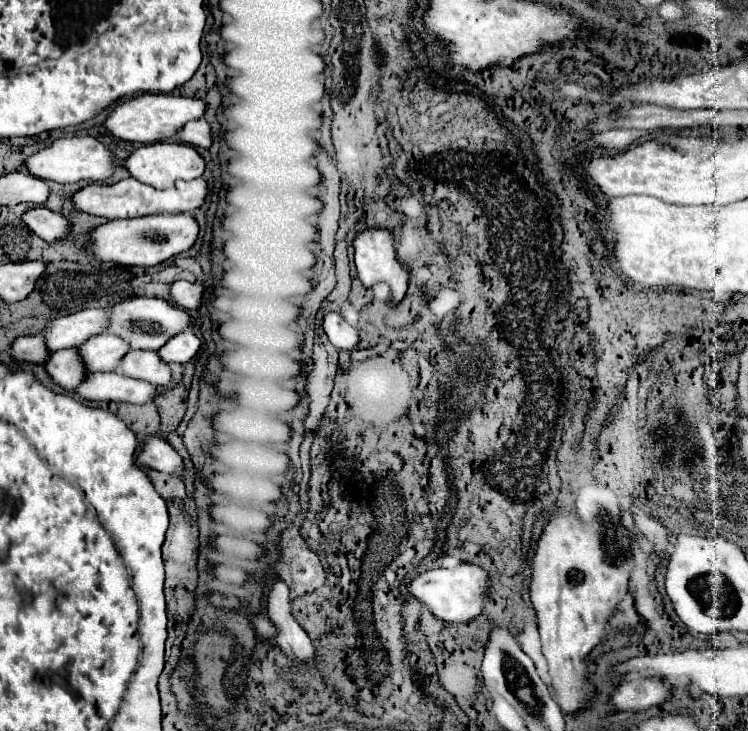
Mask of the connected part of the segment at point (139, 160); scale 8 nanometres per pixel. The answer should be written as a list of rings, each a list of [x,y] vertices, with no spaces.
[[[166,141],[164,143],[144,145],[144,147],[136,149],[130,157],[126,157],[124,167],[128,169],[128,173],[134,179],[138,179],[138,181],[142,181],[146,185],[158,187],[158,189],[174,185],[174,181],[178,181],[178,179],[186,179],[186,181],[198,179],[204,173],[204,161],[196,153],[194,147],[184,145],[184,143],[166,143]]]

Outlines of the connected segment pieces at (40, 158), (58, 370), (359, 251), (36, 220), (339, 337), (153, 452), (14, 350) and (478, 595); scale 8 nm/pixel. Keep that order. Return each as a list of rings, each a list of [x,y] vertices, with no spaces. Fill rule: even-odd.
[[[58,137],[46,149],[30,155],[24,161],[28,173],[44,181],[54,183],[76,183],[76,181],[104,181],[112,175],[112,155],[94,137]]]
[[[74,349],[54,351],[50,355],[50,361],[44,361],[42,367],[44,367],[44,371],[48,373],[48,377],[56,385],[60,385],[60,387],[64,387],[68,391],[74,391],[74,387],[84,377],[84,367],[78,361],[78,355],[76,355]]]
[[[368,229],[354,239],[354,263],[364,287],[386,283],[390,287],[388,303],[396,307],[408,287],[408,273],[396,261],[394,237],[388,231]]]
[[[36,205],[34,209],[28,209],[22,215],[22,221],[28,225],[30,231],[34,231],[38,237],[46,241],[62,239],[68,235],[68,221],[62,213],[54,213],[42,205]]]
[[[328,313],[324,317],[324,331],[330,339],[330,343],[338,349],[338,351],[352,351],[358,345],[358,333],[354,331],[354,327],[350,327],[340,313]]]
[[[150,435],[144,439],[144,447],[136,457],[136,463],[162,473],[182,475],[182,459],[178,451],[160,435]]]
[[[26,335],[14,339],[10,345],[10,357],[18,363],[42,363],[50,351],[44,347],[44,339],[40,335]]]
[[[458,565],[454,569],[428,569],[418,573],[406,585],[406,591],[412,599],[422,603],[434,617],[450,623],[464,623],[482,613],[482,599],[488,591],[488,573],[476,565]]]

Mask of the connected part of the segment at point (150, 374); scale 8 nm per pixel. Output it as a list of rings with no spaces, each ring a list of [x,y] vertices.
[[[130,351],[122,357],[122,365],[118,373],[134,379],[142,379],[152,385],[166,385],[170,381],[170,369],[164,361],[160,361],[156,351]]]

